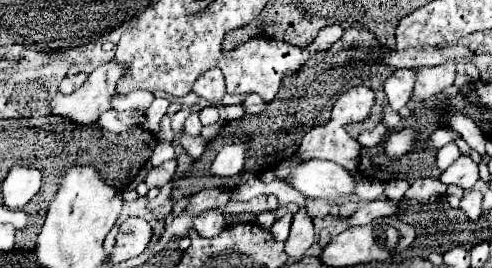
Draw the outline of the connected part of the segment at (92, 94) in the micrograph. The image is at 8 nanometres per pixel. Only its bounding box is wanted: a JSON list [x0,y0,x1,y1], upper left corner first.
[51,58,129,124]

